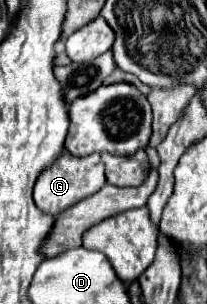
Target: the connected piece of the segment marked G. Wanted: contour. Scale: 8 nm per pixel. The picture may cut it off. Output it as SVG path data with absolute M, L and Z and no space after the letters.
M63 151L61 157L53 165L45 167L45 171L41 171L41 175L37 177L33 199L35 199L35 205L43 213L51 213L53 217L57 217L61 211L69 209L71 205L97 193L105 183L107 181L105 181L103 163L101 163L99 153L91 153L87 157L73 157L69 151Z

